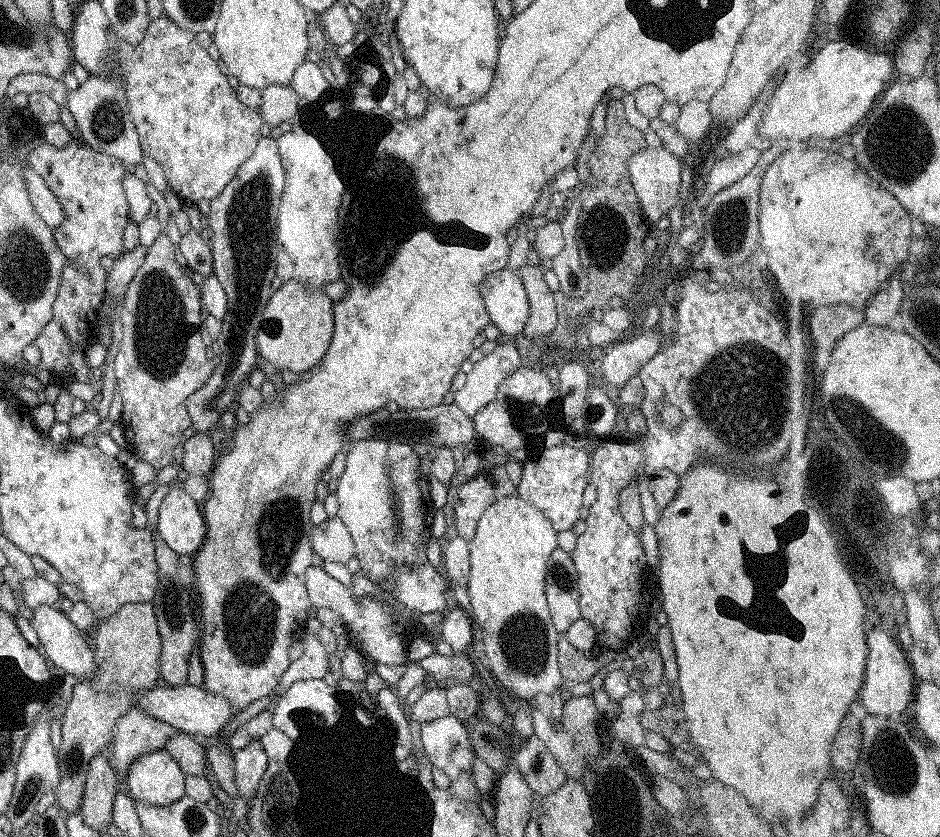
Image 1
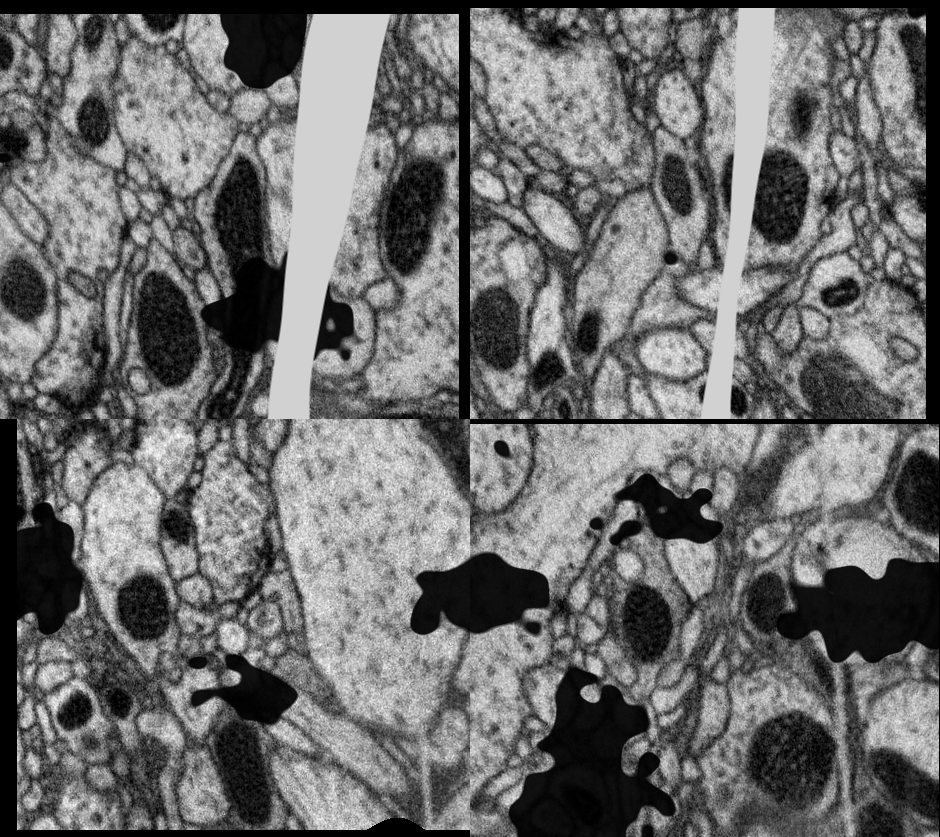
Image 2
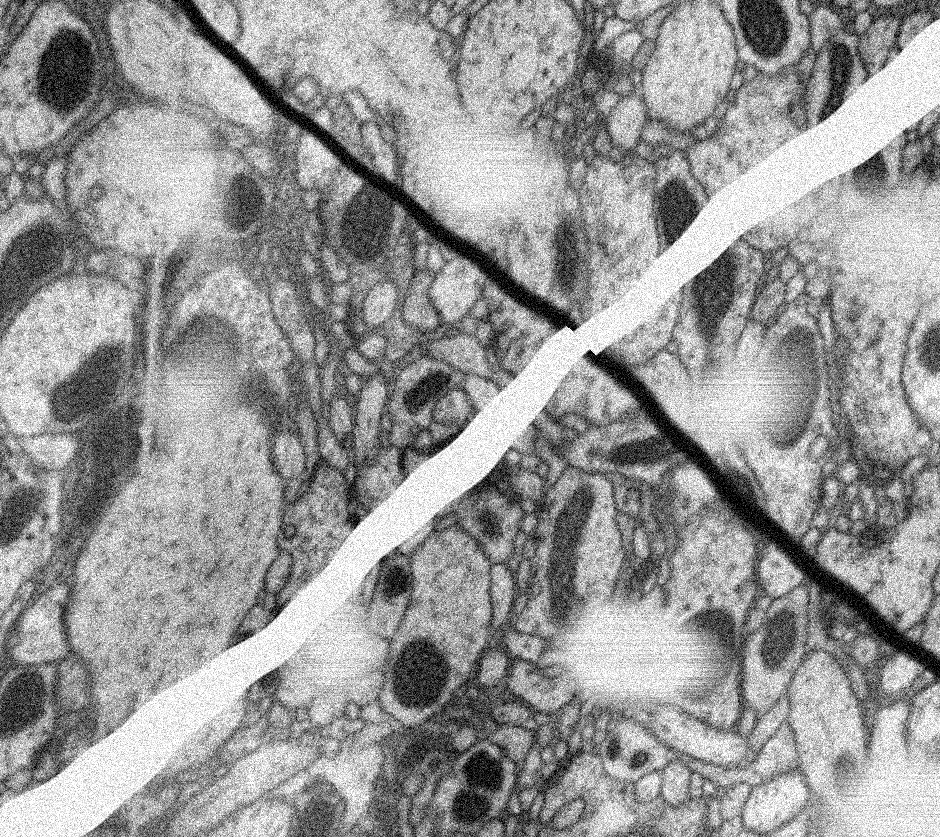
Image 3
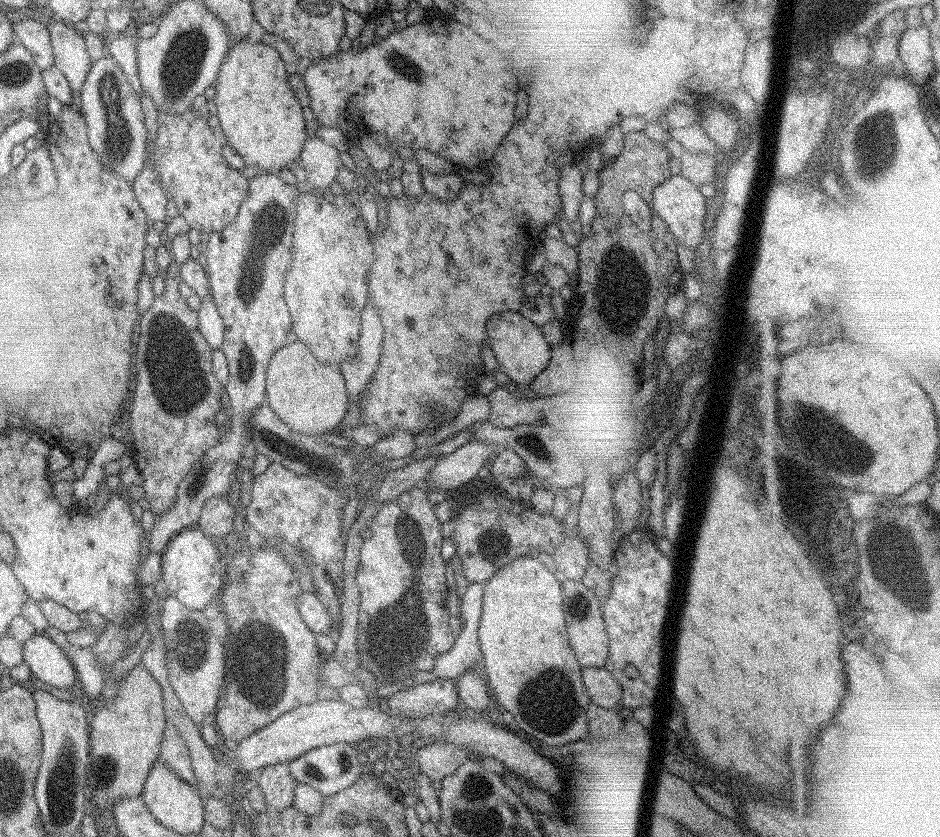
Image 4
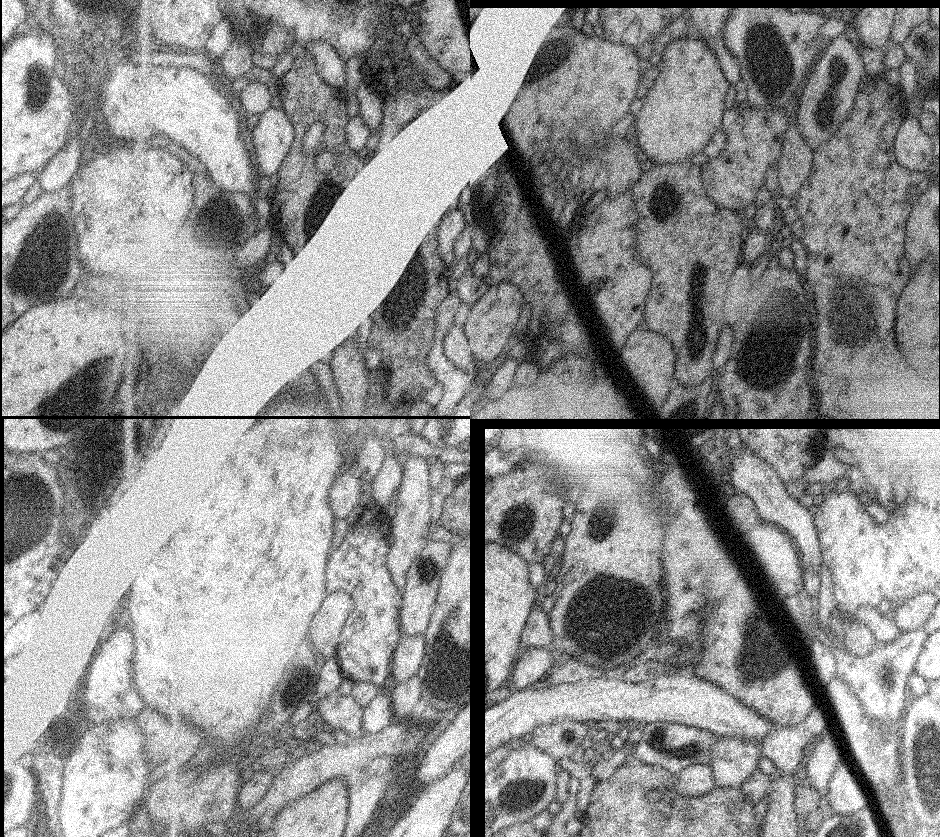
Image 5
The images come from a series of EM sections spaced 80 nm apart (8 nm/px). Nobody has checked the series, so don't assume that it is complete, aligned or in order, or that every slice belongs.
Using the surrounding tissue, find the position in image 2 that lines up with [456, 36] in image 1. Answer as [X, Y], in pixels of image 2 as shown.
[485, 434]

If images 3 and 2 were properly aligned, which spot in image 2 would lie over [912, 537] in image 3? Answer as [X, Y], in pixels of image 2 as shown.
[513, 45]

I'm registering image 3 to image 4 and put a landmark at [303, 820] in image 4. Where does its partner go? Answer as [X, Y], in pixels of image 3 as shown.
[648, 811]

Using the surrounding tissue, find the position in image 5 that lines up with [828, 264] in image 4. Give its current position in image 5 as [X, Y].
[82, 225]

